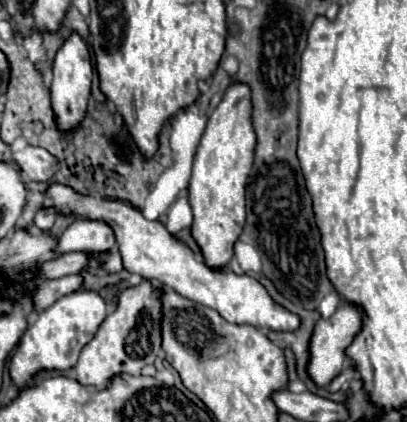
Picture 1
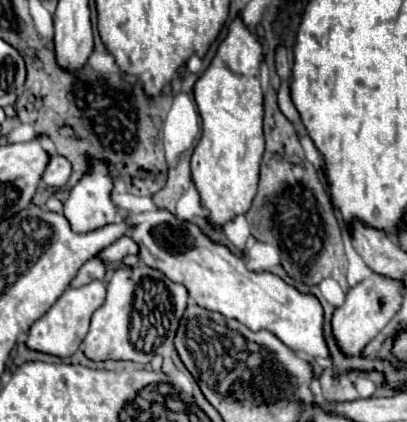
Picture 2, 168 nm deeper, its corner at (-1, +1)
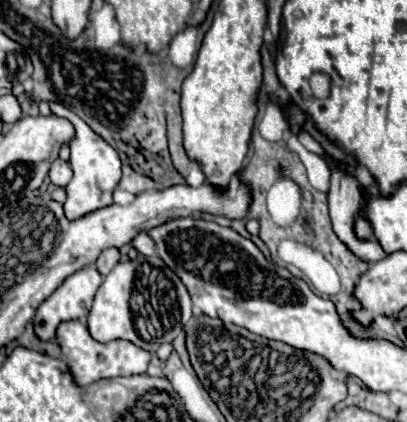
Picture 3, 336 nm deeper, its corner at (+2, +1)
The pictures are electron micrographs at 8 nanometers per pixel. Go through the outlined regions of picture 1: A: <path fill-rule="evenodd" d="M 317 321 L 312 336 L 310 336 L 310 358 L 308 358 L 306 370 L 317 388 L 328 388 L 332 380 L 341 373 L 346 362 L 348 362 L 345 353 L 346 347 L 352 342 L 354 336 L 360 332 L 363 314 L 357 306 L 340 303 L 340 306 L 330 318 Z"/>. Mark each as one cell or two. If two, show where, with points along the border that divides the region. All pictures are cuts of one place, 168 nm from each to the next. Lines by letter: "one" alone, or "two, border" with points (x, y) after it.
A: one

